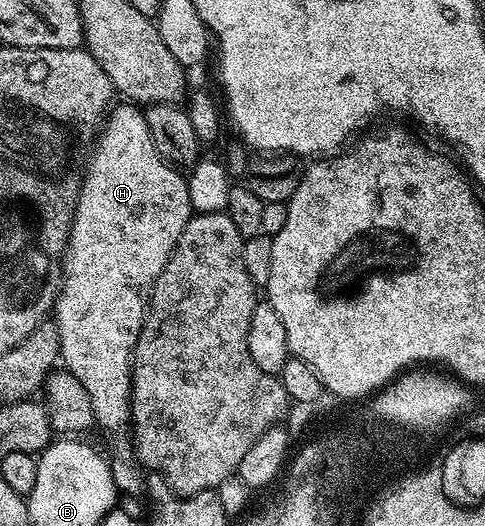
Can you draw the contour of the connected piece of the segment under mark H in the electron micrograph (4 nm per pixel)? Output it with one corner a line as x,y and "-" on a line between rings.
115,106
105,116
104,126
84,167
70,240
66,242
64,278
60,283
53,314
60,333
61,362
65,370
76,377
80,385
84,385
84,393
88,393
92,401
95,424
110,434
109,454
112,458
109,464
112,481
119,492
126,496
142,495
144,491
144,468
136,458
136,447
131,436
122,432
132,423
130,373
134,366
134,350
146,320
150,294
154,291
168,257
174,251
184,225
190,220
192,208
190,184
181,170
169,165
157,152
145,114
137,106
122,106
126,107

